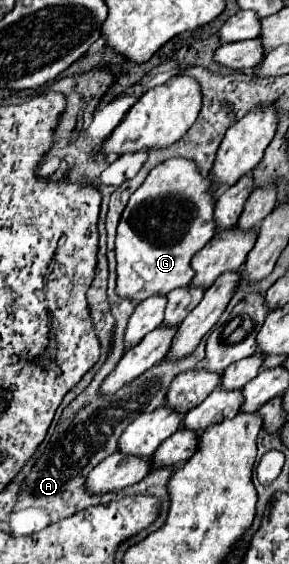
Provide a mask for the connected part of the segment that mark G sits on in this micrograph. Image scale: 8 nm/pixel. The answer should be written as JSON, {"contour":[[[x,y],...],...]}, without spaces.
{"contour":[[[167,159],[165,163],[151,169],[143,185],[131,195],[115,239],[115,255],[117,255],[117,295],[135,303],[145,301],[151,295],[167,295],[173,289],[187,287],[193,269],[193,255],[207,245],[207,241],[215,235],[213,221],[213,195],[209,191],[211,181],[203,177],[195,163],[189,159]]]}

